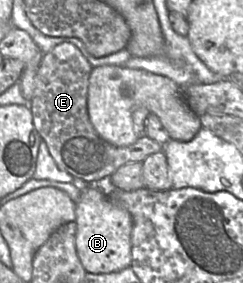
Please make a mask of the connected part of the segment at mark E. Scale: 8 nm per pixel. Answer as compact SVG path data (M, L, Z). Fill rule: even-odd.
M61 43L50 52L43 54L35 78L30 110L33 116L33 125L46 143L49 153L57 166L78 181L101 184L108 181L109 177L120 167L129 163L142 163L148 156L163 150L163 145L147 136L139 136L135 143L125 147L117 147L103 140L97 134L87 110L87 94L91 70L92 67L85 57L70 43Z

